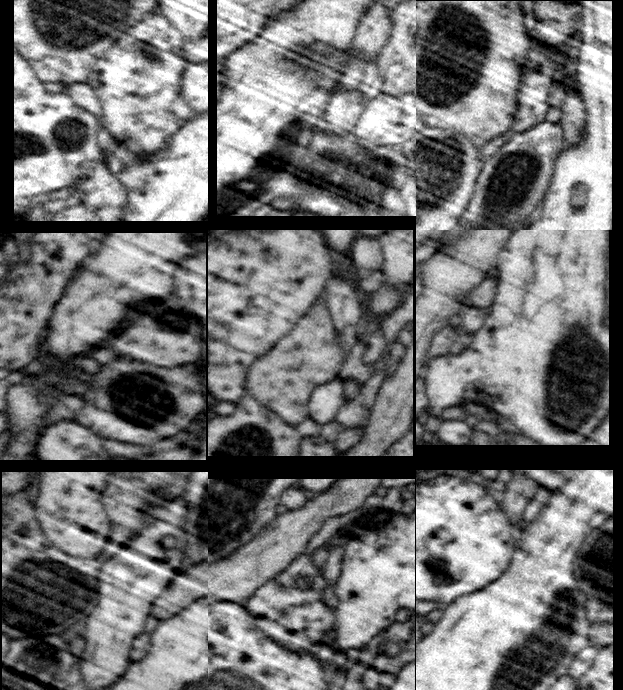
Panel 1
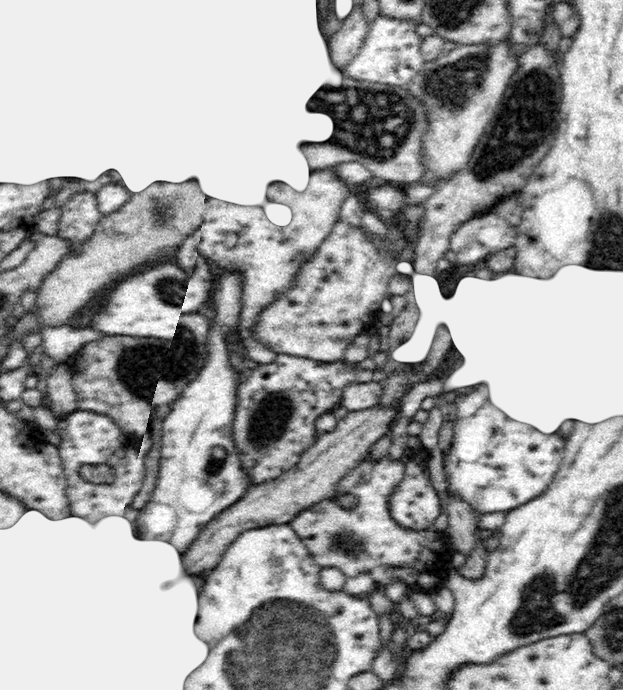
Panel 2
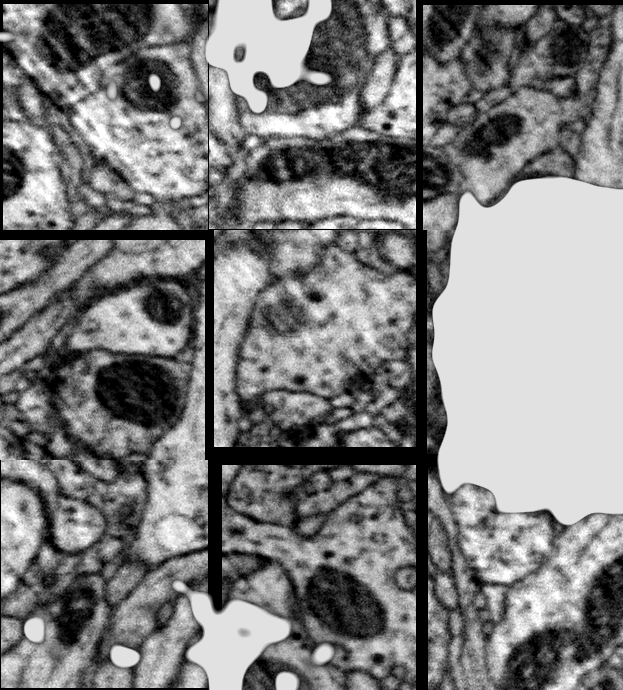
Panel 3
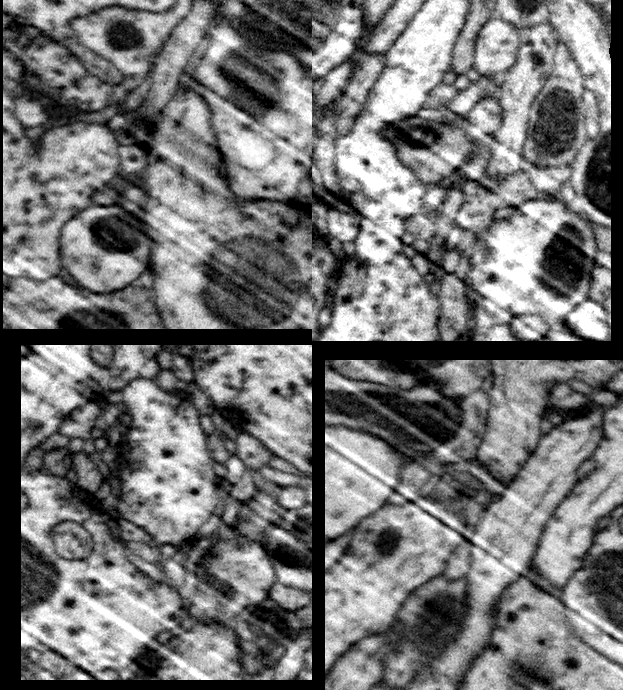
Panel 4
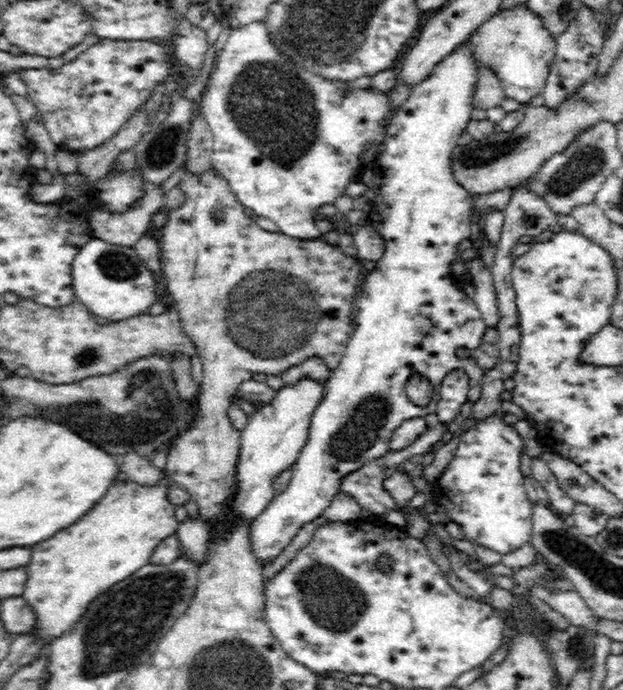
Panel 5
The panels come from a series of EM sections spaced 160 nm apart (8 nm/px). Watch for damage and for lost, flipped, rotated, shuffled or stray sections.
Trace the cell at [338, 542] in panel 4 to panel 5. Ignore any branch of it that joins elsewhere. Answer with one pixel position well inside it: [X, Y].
[14, 558]

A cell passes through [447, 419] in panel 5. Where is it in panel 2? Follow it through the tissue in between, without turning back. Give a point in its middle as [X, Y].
[503, 455]

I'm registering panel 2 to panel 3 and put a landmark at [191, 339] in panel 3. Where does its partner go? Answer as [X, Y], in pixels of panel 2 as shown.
[201, 286]

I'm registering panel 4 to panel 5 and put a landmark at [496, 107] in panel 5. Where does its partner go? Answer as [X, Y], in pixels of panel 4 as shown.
[463, 87]

